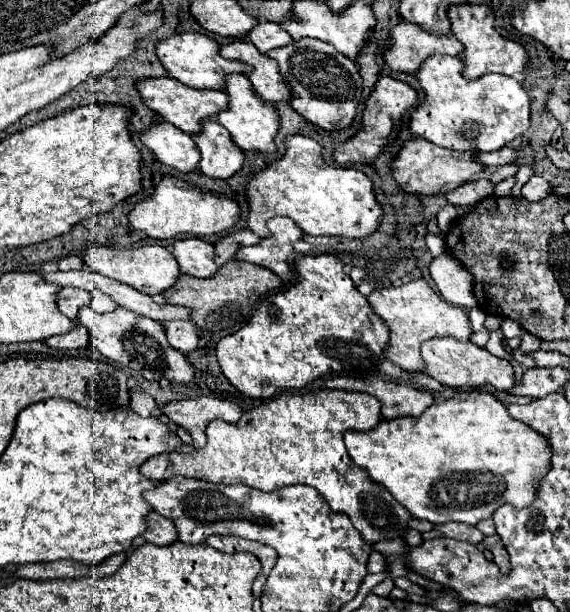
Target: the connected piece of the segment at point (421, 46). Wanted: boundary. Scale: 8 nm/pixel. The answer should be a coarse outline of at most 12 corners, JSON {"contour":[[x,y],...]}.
{"contour":[[416,23],[390,29],[384,61],[414,73],[432,53],[458,57],[454,35],[436,37]]}

